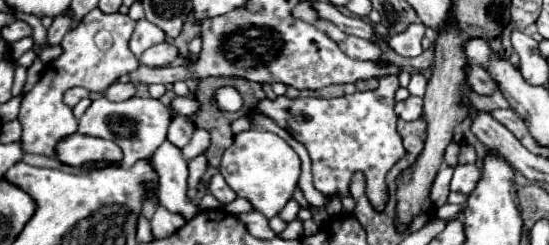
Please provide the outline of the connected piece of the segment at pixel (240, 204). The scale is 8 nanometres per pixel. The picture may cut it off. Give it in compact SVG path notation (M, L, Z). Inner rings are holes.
M237 197L235 201L227 203L223 209L225 209L227 213L233 213L233 215L241 215L241 213L251 213L251 211L255 211L253 205L251 205L251 201L247 201L247 199L243 199L243 197Z

